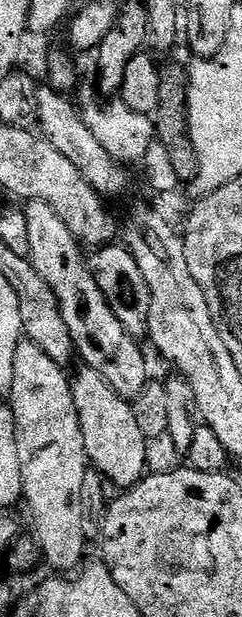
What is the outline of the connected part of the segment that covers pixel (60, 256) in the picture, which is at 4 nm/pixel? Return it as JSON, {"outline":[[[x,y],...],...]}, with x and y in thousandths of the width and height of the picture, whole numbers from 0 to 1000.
{"outline":[[[112,324],[91,340],[116,368],[112,415],[236,481],[252,514],[289,536],[318,577],[339,579],[335,587],[388,598],[496,642],[545,650],[620,614],[579,559],[504,533],[500,522],[471,512],[364,436],[326,389],[302,384],[240,345],[186,327],[140,324]]]}

